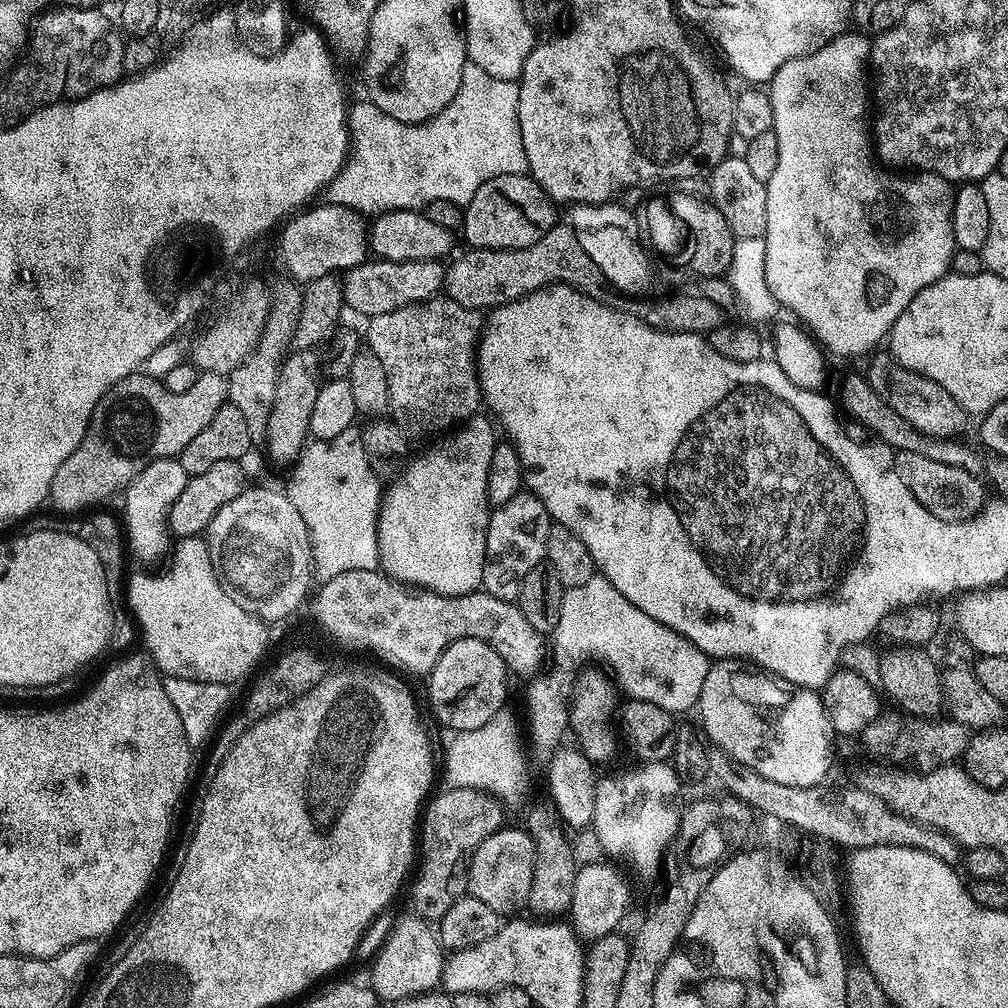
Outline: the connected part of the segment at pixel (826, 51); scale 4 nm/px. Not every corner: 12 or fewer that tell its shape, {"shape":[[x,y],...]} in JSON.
{"shape":[[872,40],[766,91],[766,286],[860,356],[949,275],[954,188],[870,139]]}

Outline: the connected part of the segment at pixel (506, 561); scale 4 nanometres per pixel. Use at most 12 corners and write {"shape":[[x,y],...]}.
{"shape":[[527,490],[492,508],[482,588],[519,601],[554,521]]}

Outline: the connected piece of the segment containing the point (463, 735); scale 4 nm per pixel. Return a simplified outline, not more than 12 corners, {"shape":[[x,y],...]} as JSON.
{"shape":[[516,716],[457,732],[447,783],[505,805],[528,792]]}

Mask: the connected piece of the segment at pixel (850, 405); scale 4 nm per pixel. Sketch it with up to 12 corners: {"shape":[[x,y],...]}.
{"shape":[[863,375],[848,376],[844,408],[896,452],[980,474],[959,439],[935,440],[897,414]]}

